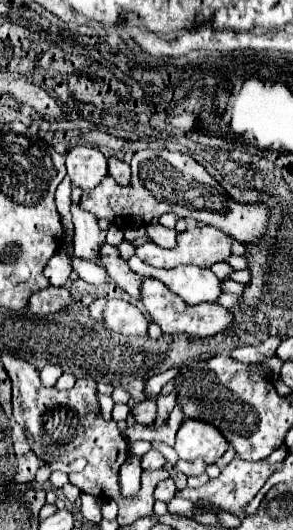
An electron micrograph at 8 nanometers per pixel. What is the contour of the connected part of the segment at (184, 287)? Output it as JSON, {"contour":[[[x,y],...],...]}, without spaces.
{"contour":[[[135,255],[128,259],[127,264],[141,277],[155,277],[163,281],[169,291],[179,295],[189,305],[215,301],[221,295],[221,281],[209,269],[183,265],[183,267],[165,271],[165,269],[155,269],[151,265],[145,265]]]}

